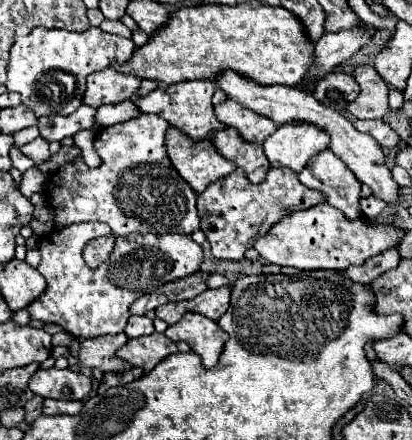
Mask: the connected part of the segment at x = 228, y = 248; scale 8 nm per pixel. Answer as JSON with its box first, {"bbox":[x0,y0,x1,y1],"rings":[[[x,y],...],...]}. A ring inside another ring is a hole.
{"bbox":[197,168,325,260],"rings":[[[281,168],[269,170],[261,184],[251,184],[241,170],[235,170],[229,176],[211,182],[201,194],[197,194],[201,230],[211,244],[211,254],[221,260],[241,260],[245,252],[253,248],[255,240],[261,238],[261,234],[267,234],[267,230],[283,216],[307,210],[321,202],[325,202],[325,198],[321,198],[317,190],[301,186],[297,174]]]}

